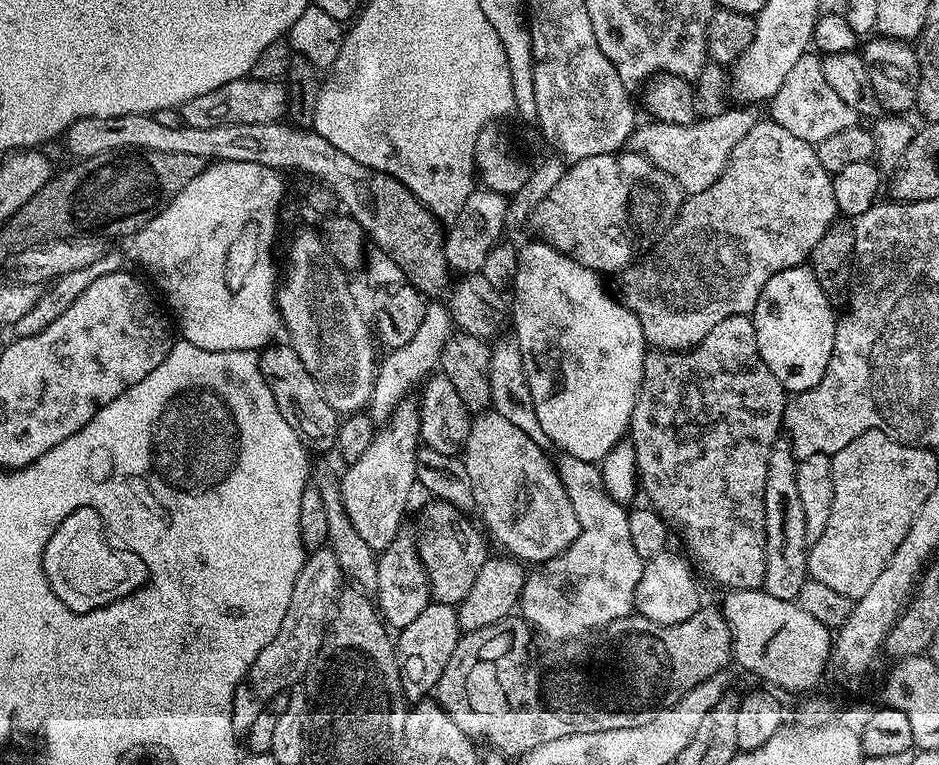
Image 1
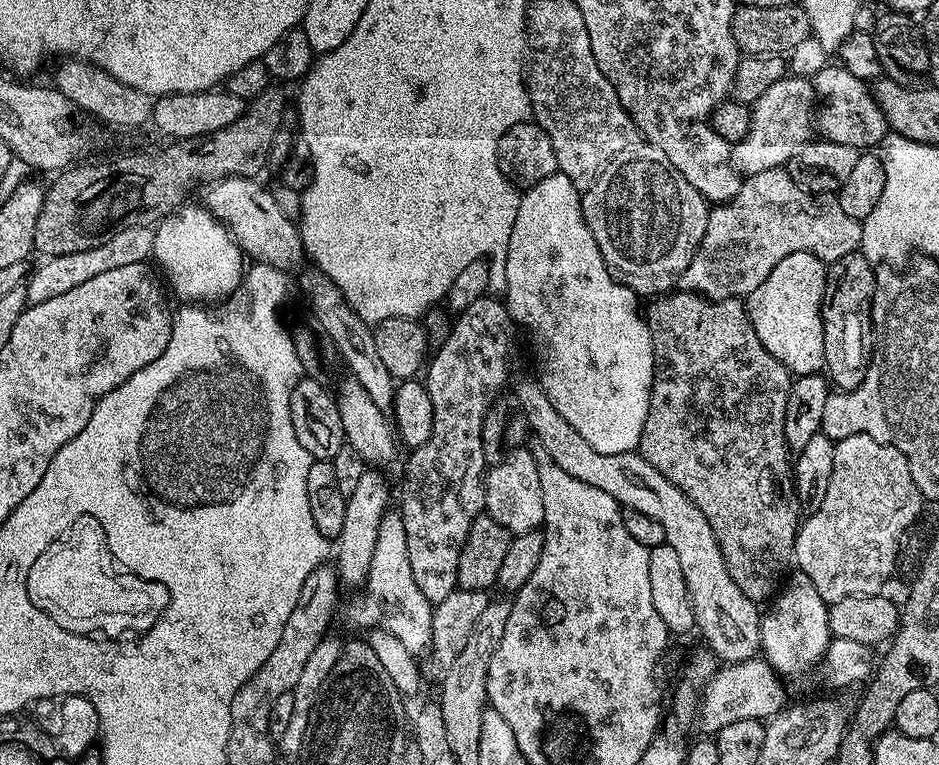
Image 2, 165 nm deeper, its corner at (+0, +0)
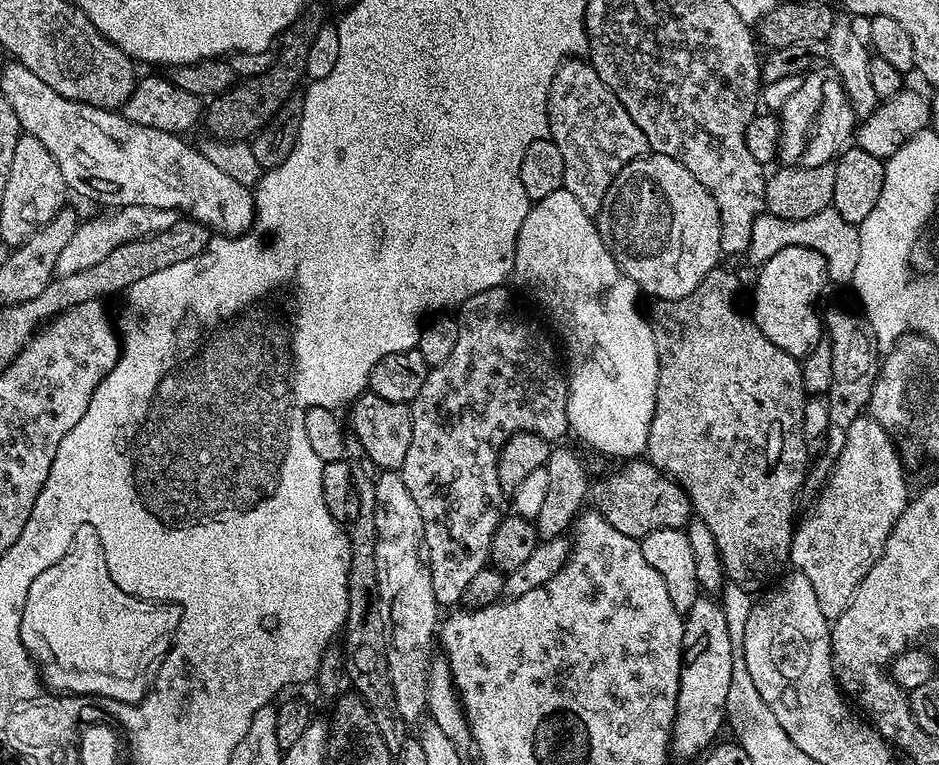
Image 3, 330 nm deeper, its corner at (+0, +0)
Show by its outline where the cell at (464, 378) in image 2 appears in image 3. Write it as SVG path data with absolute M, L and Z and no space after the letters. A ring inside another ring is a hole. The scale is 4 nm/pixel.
M507 287L491 288L482 290L482 294L474 294L468 297L465 304L459 305L458 323L458 343L450 353L450 358L446 362L435 365L429 371L426 382L422 382L422 390L418 390L415 400L410 407L412 409L412 437L410 438L410 450L406 450L404 464L398 469L406 482L406 490L410 490L410 495L414 497L414 502L418 502L418 514L422 514L424 523L424 548L426 549L426 559L430 570L430 586L434 586L434 598L437 605L444 604L459 605L466 594L466 586L470 586L474 574L478 570L489 567L490 546L494 538L494 530L500 525L502 511L500 503L506 500L505 493L500 490L498 482L498 462L496 455L502 450L502 446L516 432L536 432L544 440L549 442L560 442L565 435L569 435L568 415L566 406L568 405L568 381L565 373L556 365L556 352L552 349L552 344L548 341L548 336L532 320L527 320L522 313L516 309L516 304L512 301L512 296L507 292Z

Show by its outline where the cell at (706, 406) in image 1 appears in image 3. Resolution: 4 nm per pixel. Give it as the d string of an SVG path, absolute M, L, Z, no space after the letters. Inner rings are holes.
M717 266L710 270L710 274L706 274L706 278L702 278L700 285L690 294L677 300L656 300L653 303L650 323L660 359L660 369L658 370L654 418L650 422L646 456L655 468L660 469L665 476L671 476L684 488L684 493L692 503L693 513L708 527L710 534L714 534L714 542L718 546L725 577L743 591L756 594L767 589L781 575L780 567L783 564L787 565L792 555L792 534L794 521L797 519L796 495L798 497L801 495L804 477L810 467L810 455L808 456L810 445L802 430L806 393L802 382L801 361L797 357L786 354L786 350L778 350L778 346L774 346L774 342L770 342L770 338L766 338L766 334L758 330L756 321L751 315L745 309L743 312L736 305L735 292L739 288L739 278L734 273L727 272L724 266Z

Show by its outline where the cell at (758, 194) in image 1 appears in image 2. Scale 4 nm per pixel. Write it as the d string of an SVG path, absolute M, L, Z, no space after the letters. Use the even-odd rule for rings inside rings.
M784 168L762 170L762 174L747 177L740 185L740 192L733 200L717 204L708 213L708 225L702 242L692 255L690 266L680 275L679 287L707 300L734 300L746 298L770 278L770 270L786 258L786 254L809 252L818 259L831 262L857 251L862 238L861 221L845 214L839 199L832 194L813 194L802 187L791 171Z

